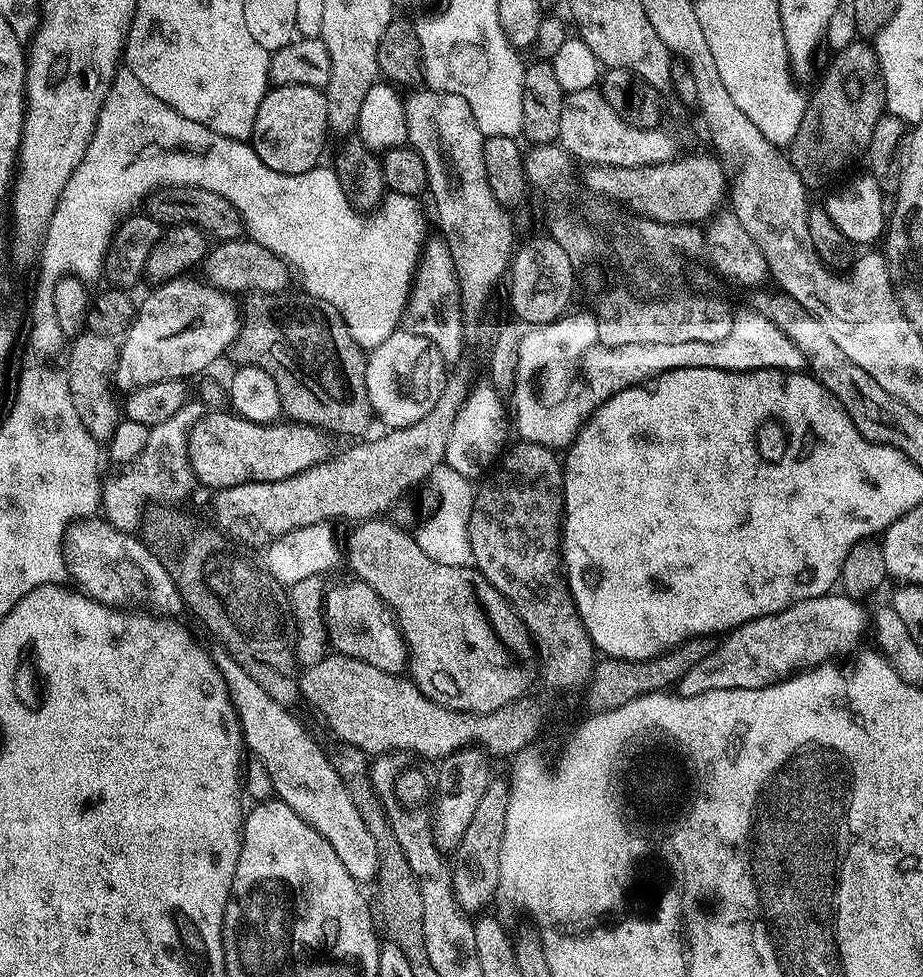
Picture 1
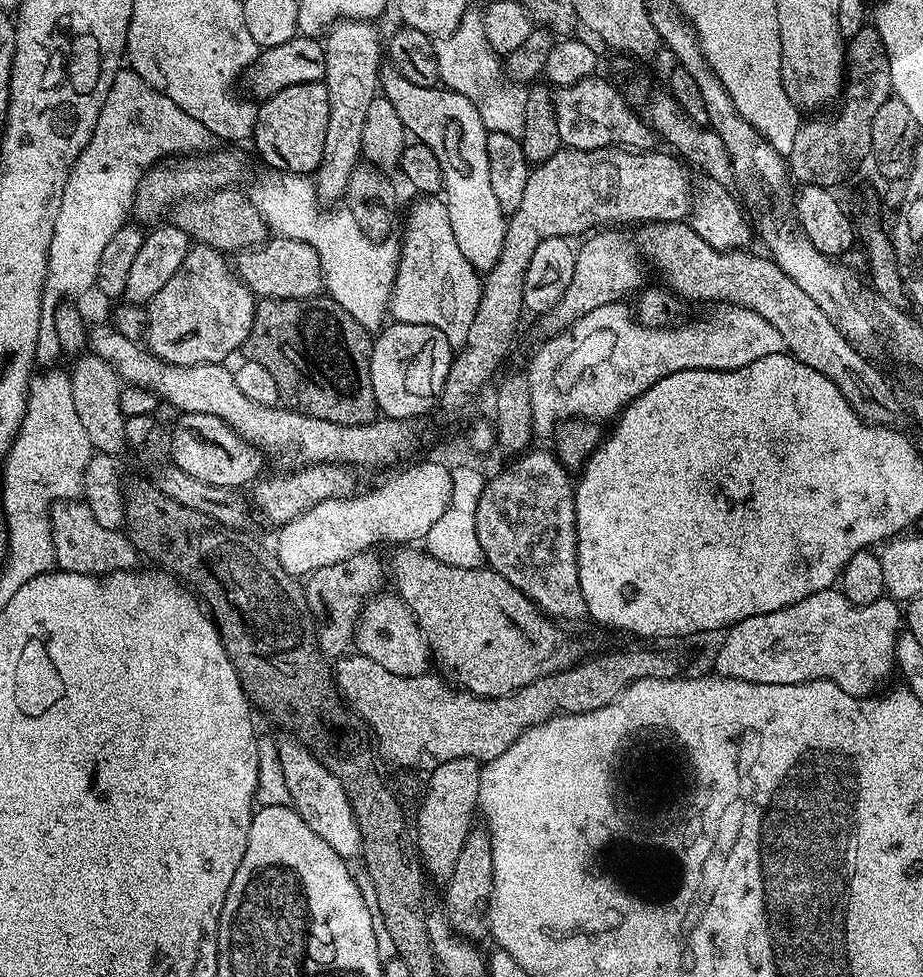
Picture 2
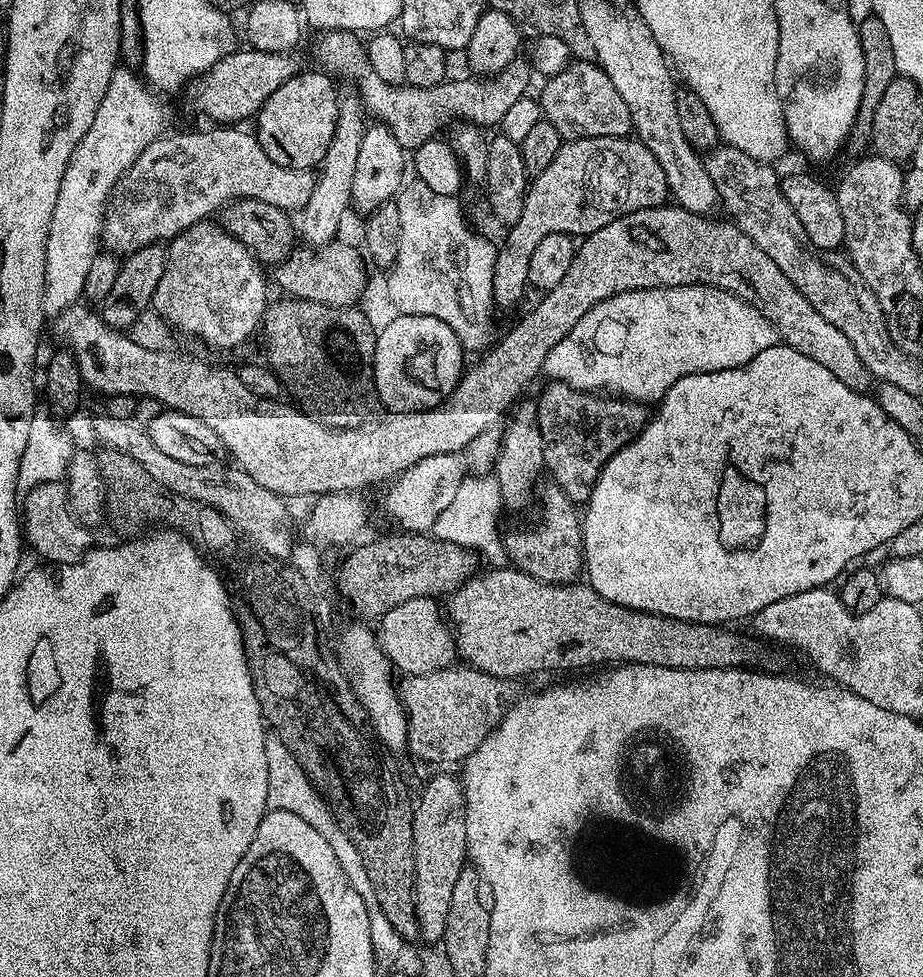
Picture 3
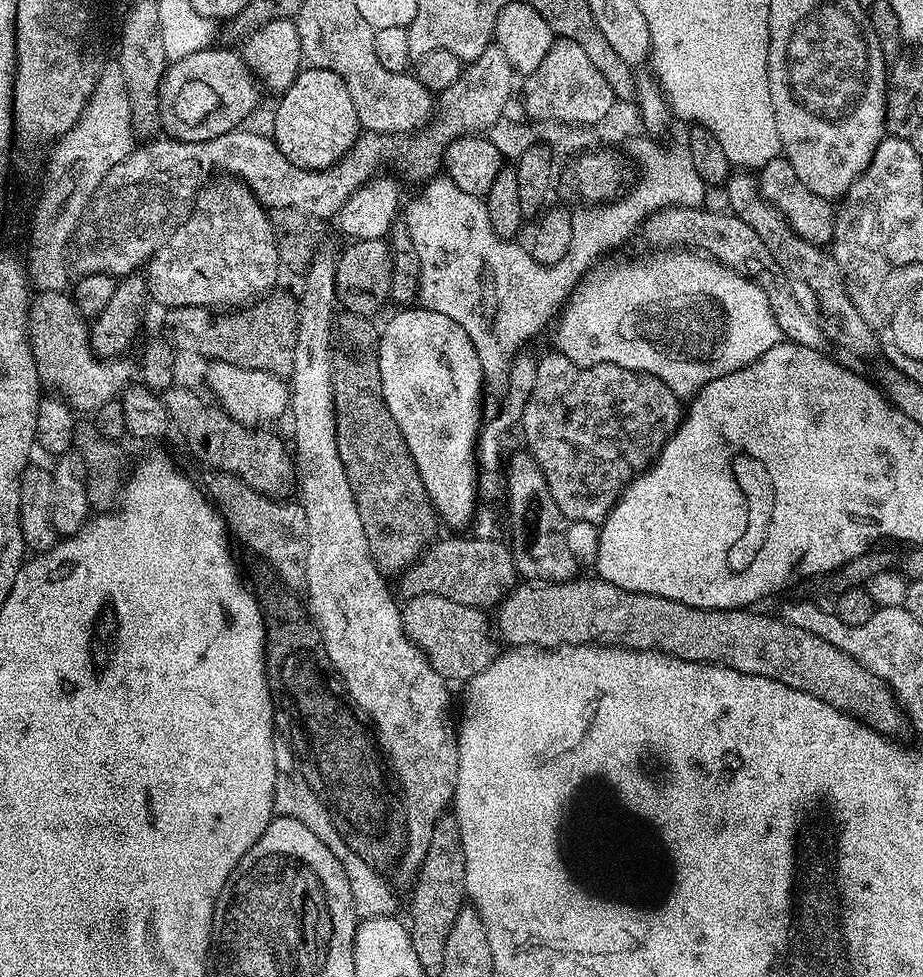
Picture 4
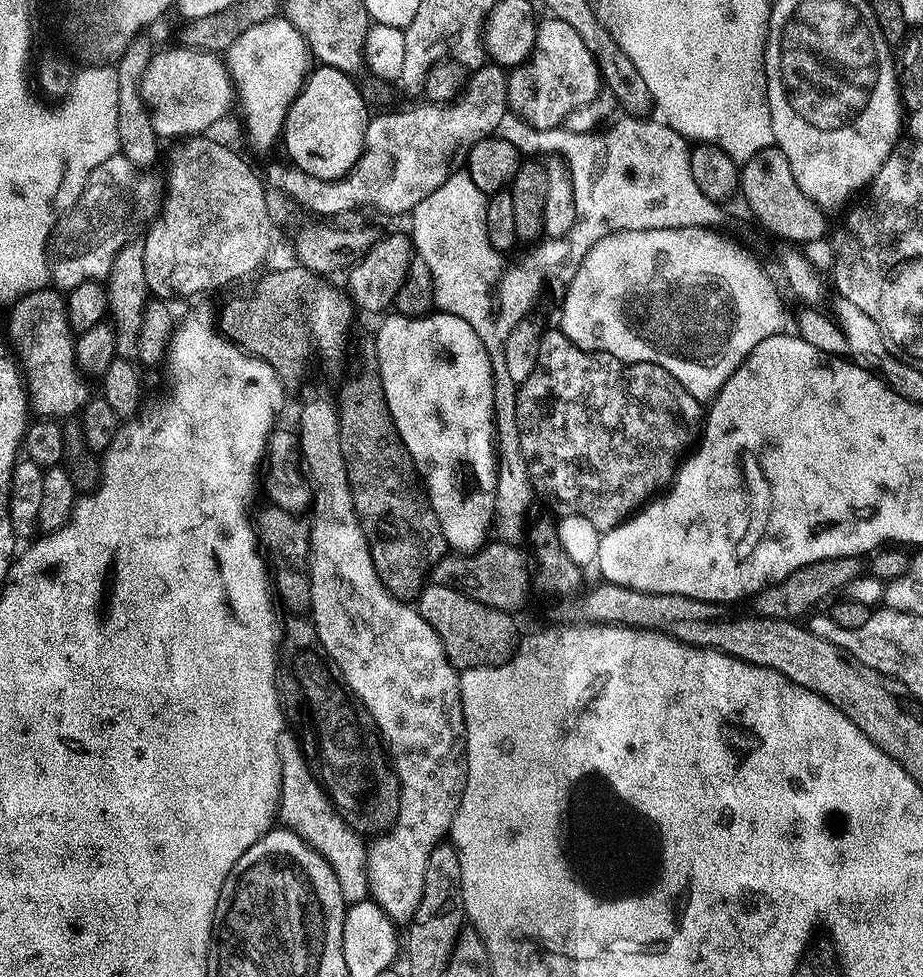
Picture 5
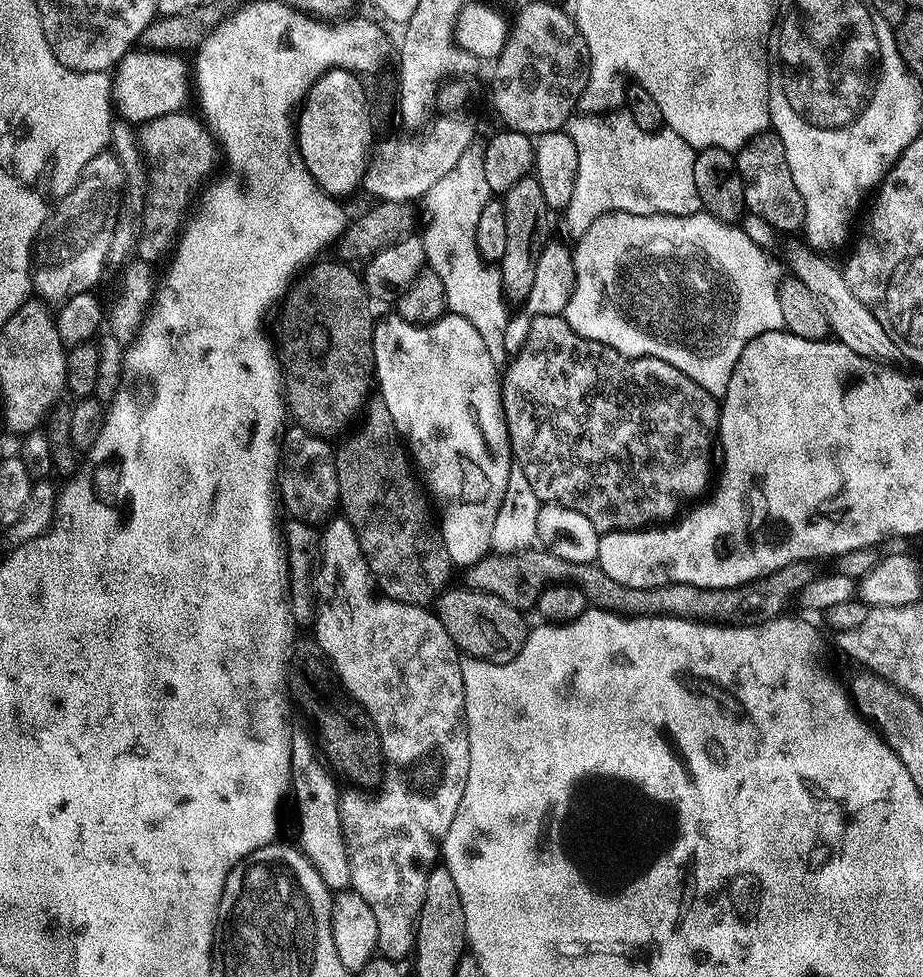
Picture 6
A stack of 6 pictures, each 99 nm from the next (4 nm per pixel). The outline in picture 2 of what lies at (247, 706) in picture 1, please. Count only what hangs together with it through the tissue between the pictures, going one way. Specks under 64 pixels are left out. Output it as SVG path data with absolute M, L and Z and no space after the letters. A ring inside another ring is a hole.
M288 738L283 745L279 745L282 778L286 778L286 790L290 790L290 804L298 815L322 838L322 842L329 844L341 858L351 861L352 856L361 855L364 843L362 834L358 830L358 822L350 802L346 798L346 790L342 782L330 770L324 768L324 763L314 754L310 754L303 744Z

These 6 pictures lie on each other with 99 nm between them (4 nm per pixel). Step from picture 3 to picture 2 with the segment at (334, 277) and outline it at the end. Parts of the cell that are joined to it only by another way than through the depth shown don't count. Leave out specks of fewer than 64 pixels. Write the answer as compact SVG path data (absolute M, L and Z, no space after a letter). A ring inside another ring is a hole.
M272 238L259 248L241 251L235 257L234 271L257 297L269 300L308 300L322 288L318 254L301 240Z

